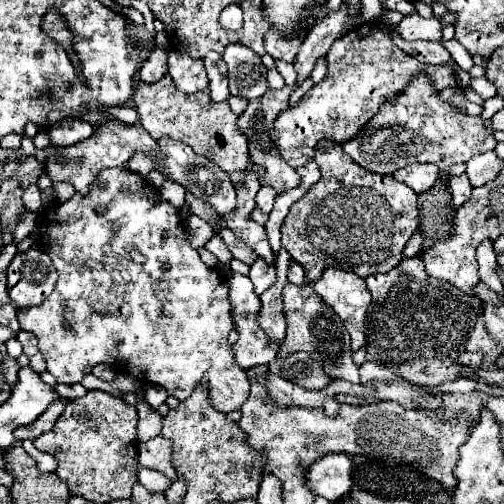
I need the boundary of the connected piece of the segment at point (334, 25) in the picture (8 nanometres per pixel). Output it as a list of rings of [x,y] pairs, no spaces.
[[[342,5],[340,11],[330,13],[326,19],[318,21],[318,25],[312,27],[308,37],[300,45],[300,53],[294,63],[294,67],[298,71],[298,83],[292,89],[296,89],[304,81],[304,77],[310,75],[316,59],[322,57],[330,49],[330,45],[334,43],[336,37],[340,37],[346,21],[348,21],[348,9],[346,9],[346,5]]]

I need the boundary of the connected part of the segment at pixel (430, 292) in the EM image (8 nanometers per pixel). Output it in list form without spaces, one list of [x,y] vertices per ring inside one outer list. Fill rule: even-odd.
[[[420,257],[402,259],[392,271],[382,275],[370,275],[366,283],[372,295],[366,319],[366,361],[390,367],[400,377],[422,387],[448,383],[458,377],[466,377],[466,373],[470,373],[468,367],[456,363],[456,359],[458,353],[464,353],[468,331],[476,325],[476,319],[484,311],[484,305],[476,295],[468,295],[450,285],[448,281],[428,277]]]

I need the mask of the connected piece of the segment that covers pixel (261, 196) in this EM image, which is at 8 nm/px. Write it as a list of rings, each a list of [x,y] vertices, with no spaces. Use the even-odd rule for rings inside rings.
[[[260,187],[260,191],[258,191],[258,195],[256,195],[256,203],[258,203],[258,209],[262,211],[262,213],[270,213],[272,211],[272,207],[274,207],[274,201],[276,201],[276,189],[272,189],[272,187]]]

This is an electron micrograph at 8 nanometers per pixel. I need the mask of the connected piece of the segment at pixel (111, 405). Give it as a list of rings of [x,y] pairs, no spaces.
[[[88,391],[84,397],[68,403],[56,425],[40,435],[34,441],[38,451],[50,453],[58,461],[58,477],[68,483],[68,487],[94,503],[110,503],[116,499],[130,499],[132,485],[138,481],[138,437],[136,437],[138,413],[132,405],[126,405],[120,397],[104,393],[104,391]]]

